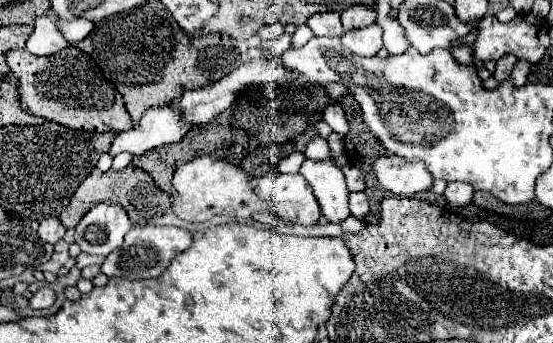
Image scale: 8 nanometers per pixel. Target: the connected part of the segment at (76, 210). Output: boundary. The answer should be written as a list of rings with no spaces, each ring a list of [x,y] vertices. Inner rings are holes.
[[[128,165],[128,167],[122,169],[122,171],[110,169],[110,171],[106,171],[106,173],[102,173],[100,169],[94,169],[94,171],[82,181],[82,185],[76,189],[76,193],[74,193],[74,197],[70,199],[70,203],[68,203],[68,207],[64,209],[64,213],[60,213],[62,225],[64,225],[66,229],[76,227],[78,221],[84,217],[84,213],[86,213],[92,205],[96,205],[98,201],[118,201],[118,203],[122,203],[124,207],[128,207],[130,219],[132,219],[136,225],[140,225],[140,223],[144,223],[144,221],[148,221],[148,219],[152,219],[152,217],[156,217],[156,215],[164,215],[164,213],[170,211],[170,199],[168,199],[168,195],[154,185],[152,177],[150,177],[146,171],[136,169],[136,167],[132,167],[132,165]]]

